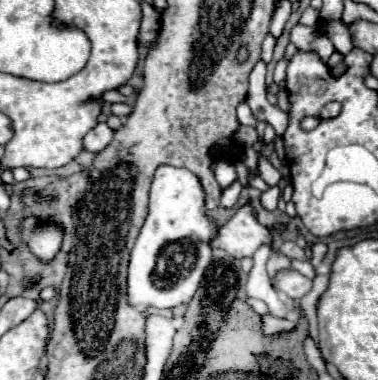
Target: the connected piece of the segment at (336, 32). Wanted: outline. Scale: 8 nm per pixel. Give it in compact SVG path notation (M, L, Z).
M341 20L328 23L327 36L335 46L335 49L341 54L348 54L354 47L349 34L348 26Z

